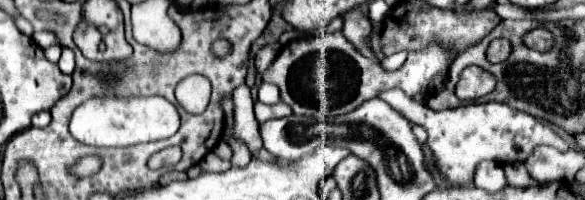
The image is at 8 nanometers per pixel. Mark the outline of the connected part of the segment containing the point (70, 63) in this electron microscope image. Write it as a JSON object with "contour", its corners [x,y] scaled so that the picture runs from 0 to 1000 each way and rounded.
{"contour":[[[106,240],[106,290],[99,310],[99,340],[109,360],[109,370],[123,370],[126,360],[126,260],[116,250],[116,240]]]}

